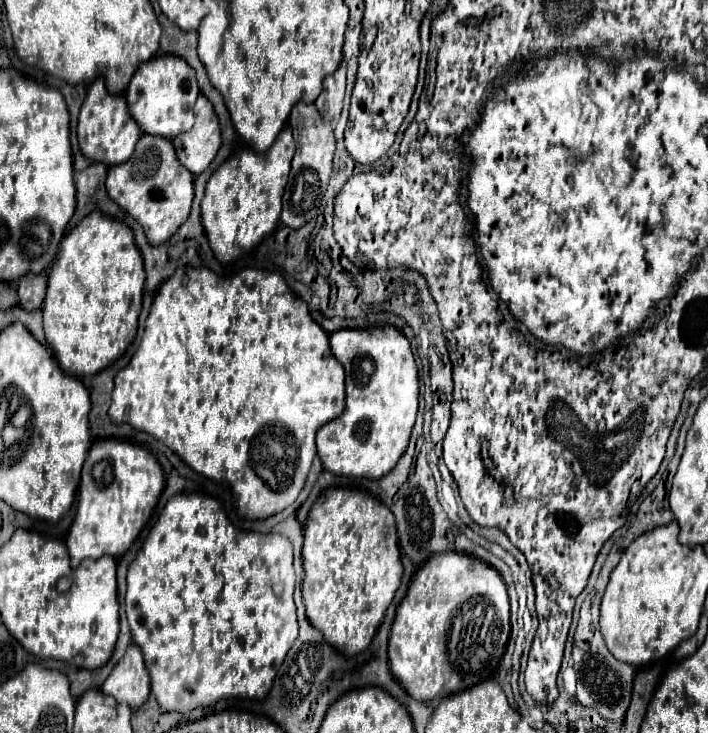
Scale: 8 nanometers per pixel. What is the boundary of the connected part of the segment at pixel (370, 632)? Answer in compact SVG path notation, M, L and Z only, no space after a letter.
M327 488L313 504L303 544L303 604L309 622L341 654L355 656L373 640L401 584L403 564L393 512L375 496Z

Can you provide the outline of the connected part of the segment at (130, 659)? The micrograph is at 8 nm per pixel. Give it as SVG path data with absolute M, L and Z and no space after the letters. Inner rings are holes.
M131 644L127 654L113 668L109 678L103 684L103 694L113 696L115 700L125 700L131 710L143 706L149 698L149 672L143 662L141 650Z

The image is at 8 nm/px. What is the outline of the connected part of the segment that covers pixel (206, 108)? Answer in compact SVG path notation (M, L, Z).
M199 94L195 104L195 124L189 132L179 134L173 140L177 158L187 170L199 176L215 158L221 146L221 128L217 114L207 98Z

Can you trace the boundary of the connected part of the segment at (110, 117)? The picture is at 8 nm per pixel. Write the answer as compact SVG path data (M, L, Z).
M97 78L91 84L87 98L81 106L77 136L79 136L79 146L81 146L83 156L87 156L93 162L101 162L105 166L115 166L115 164L123 164L123 162L127 162L127 158L131 158L135 144L141 138L141 130L139 130L137 122L129 116L125 98L109 94L103 78Z

